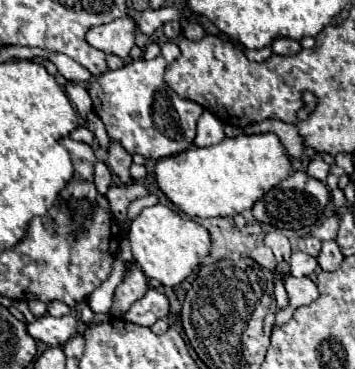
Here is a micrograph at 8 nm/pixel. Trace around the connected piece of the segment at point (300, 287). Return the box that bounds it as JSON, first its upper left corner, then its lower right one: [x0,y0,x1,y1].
[277,275,319,325]

